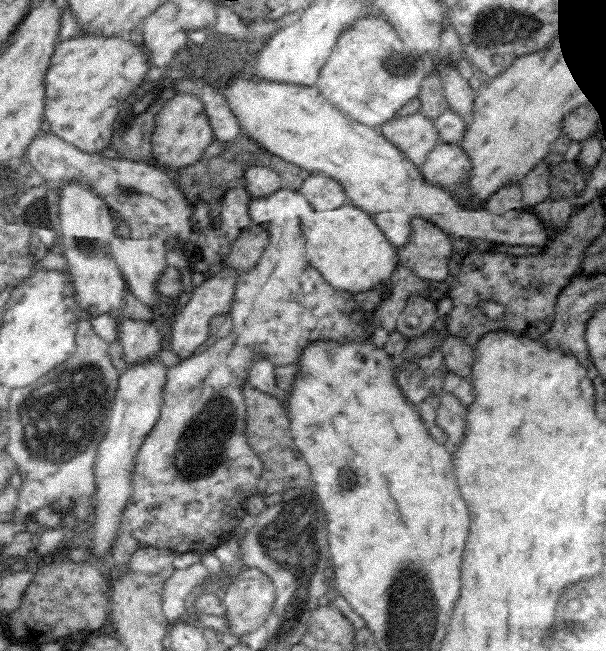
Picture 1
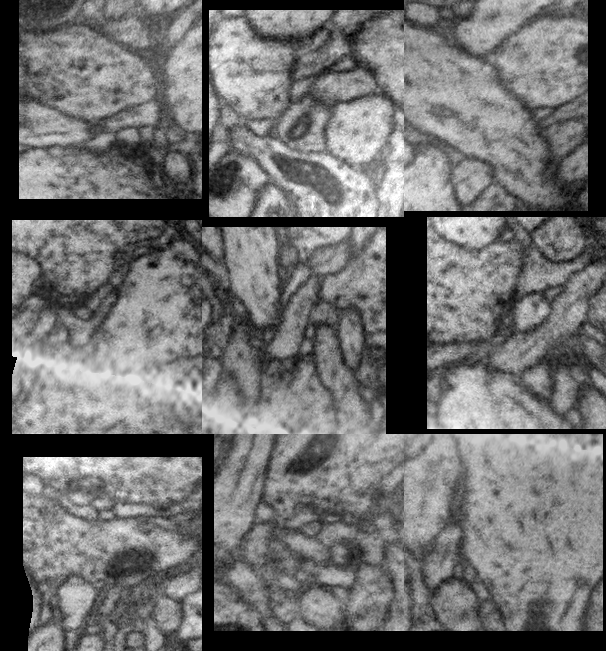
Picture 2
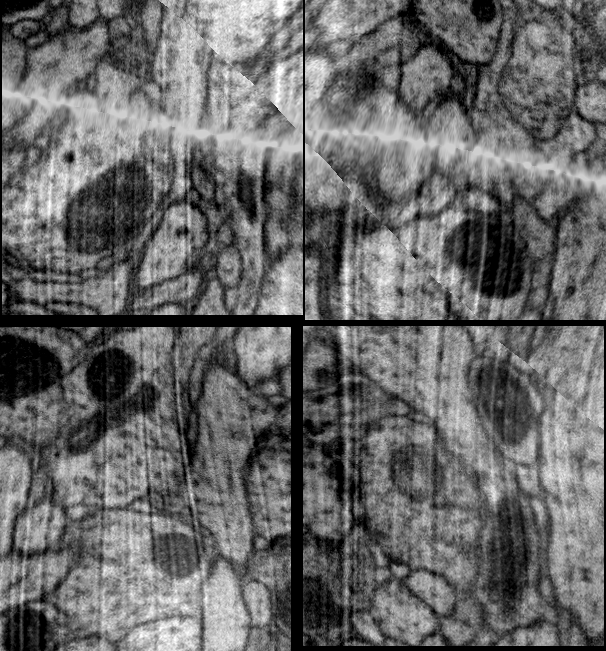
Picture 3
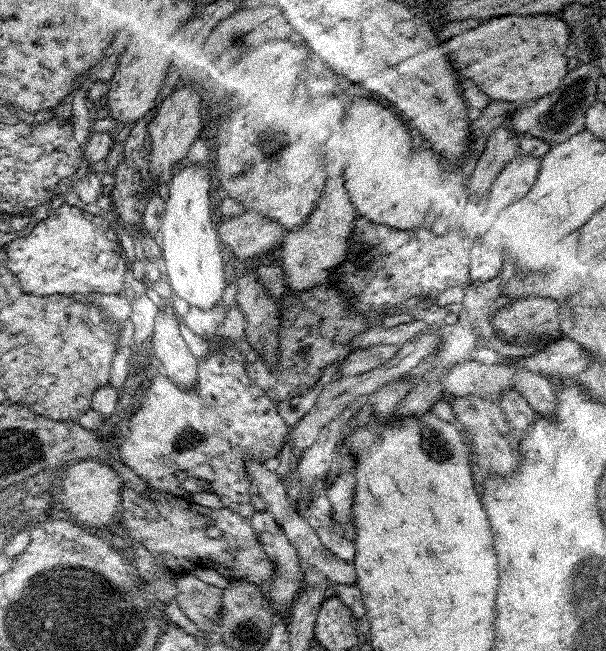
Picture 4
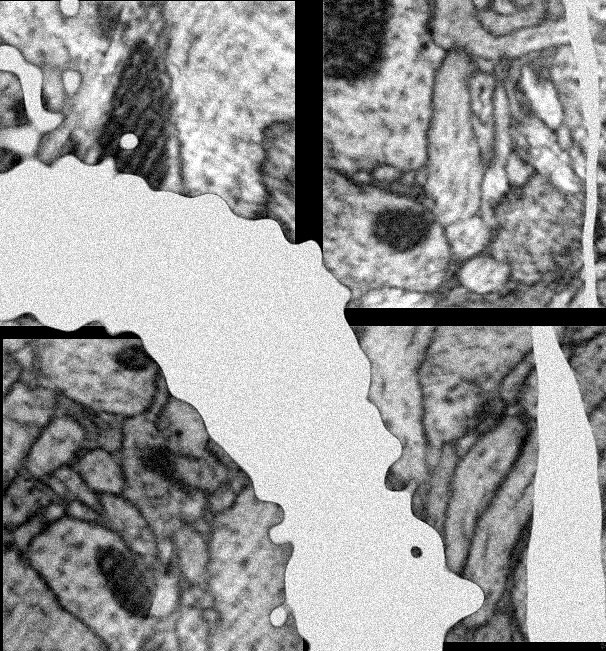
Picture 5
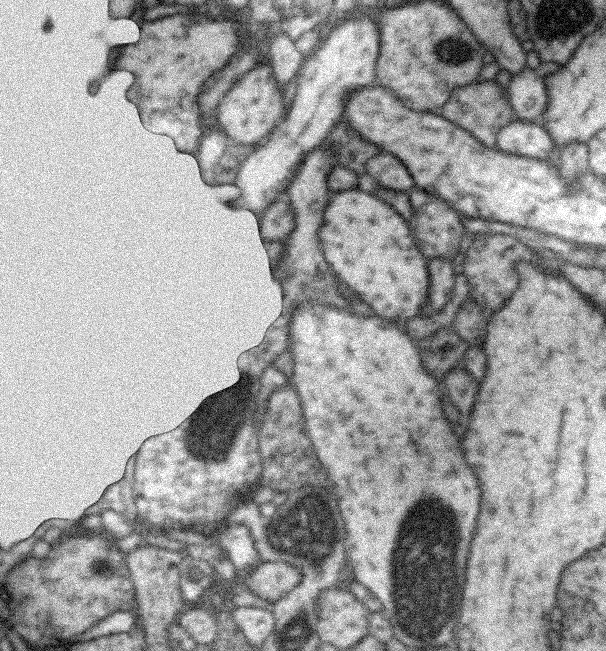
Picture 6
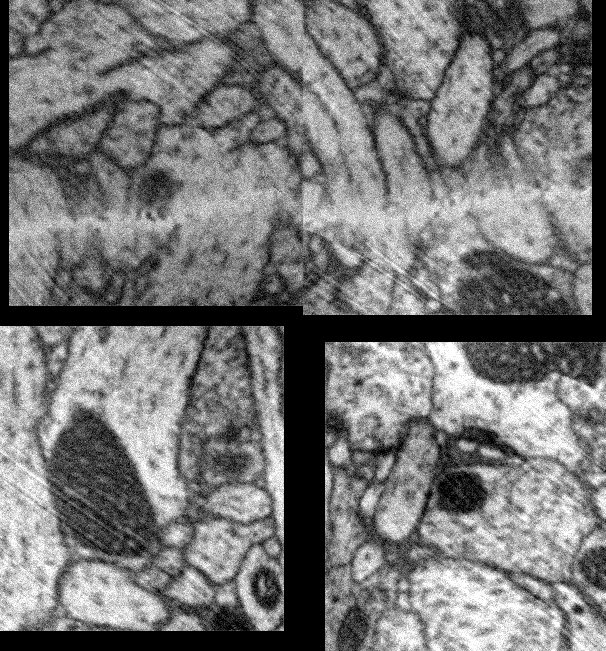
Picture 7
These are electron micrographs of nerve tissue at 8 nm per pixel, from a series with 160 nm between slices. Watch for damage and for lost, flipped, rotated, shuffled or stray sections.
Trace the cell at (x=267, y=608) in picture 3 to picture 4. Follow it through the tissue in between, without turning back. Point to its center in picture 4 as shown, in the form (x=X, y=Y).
(x=201, y=601)

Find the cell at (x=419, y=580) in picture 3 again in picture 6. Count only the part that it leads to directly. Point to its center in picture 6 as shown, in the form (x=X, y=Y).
(x=272, y=581)

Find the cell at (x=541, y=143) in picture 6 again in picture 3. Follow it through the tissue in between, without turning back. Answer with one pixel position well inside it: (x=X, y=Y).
(x=597, y=102)

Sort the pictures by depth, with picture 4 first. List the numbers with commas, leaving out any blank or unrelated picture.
4, 2, 1, 6, 7, 5, 3

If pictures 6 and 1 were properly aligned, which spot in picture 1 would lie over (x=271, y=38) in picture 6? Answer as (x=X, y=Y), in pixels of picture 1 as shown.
(x=207, y=49)

